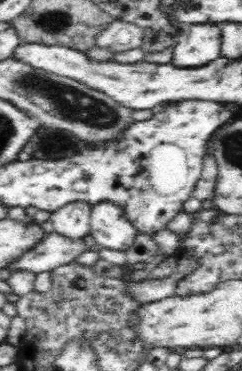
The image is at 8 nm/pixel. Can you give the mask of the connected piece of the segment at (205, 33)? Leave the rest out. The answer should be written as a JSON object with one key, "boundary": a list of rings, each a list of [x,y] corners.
{"boundary":[[[195,24],[184,29],[171,58],[175,68],[201,68],[219,58],[221,31],[217,25]]]}

